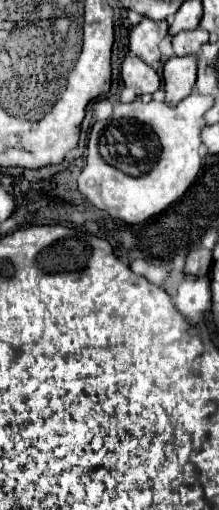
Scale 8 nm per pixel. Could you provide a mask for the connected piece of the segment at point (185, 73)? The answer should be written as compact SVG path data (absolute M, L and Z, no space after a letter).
M172 57L164 63L166 103L176 105L188 97L196 83L196 57Z

